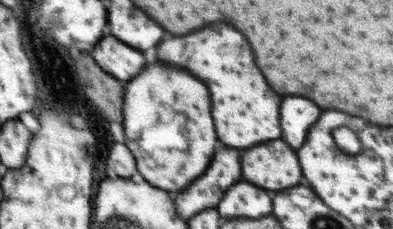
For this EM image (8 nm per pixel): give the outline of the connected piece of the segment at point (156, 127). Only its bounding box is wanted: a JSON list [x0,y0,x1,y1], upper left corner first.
[124,64,218,190]

